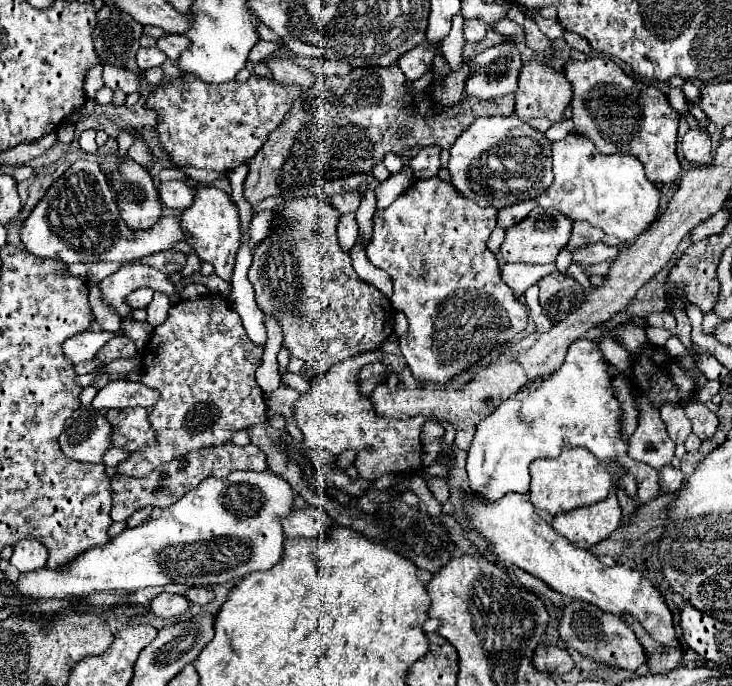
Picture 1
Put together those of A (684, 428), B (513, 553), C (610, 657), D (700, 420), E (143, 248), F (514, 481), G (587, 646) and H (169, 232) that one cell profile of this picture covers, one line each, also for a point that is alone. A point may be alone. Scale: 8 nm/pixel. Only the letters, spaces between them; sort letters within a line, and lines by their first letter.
A
B
C G
D
E H
F

